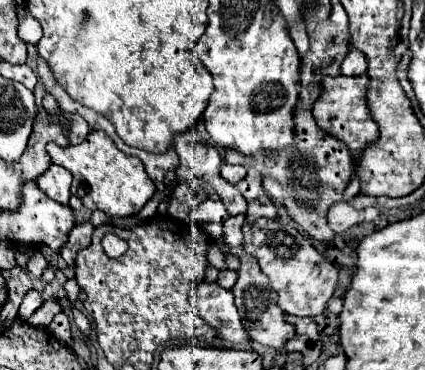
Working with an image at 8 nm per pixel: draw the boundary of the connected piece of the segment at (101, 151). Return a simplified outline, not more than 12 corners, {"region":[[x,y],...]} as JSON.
{"region":[[104,131],[46,151],[92,211],[130,217],[156,191]]}

